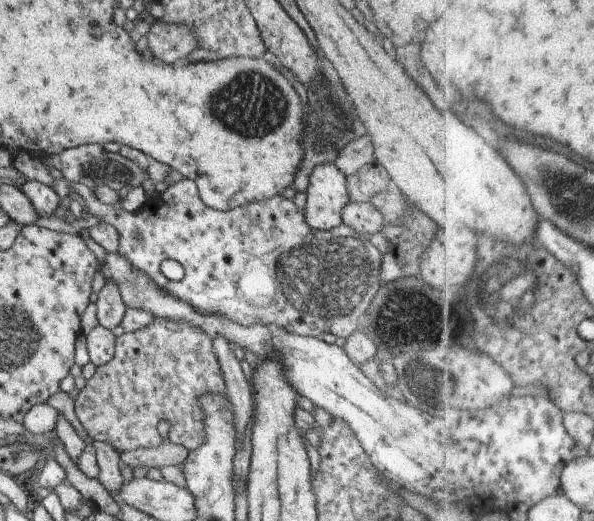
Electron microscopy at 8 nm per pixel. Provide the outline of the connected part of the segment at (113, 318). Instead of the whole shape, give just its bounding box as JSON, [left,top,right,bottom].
[95,281,125,330]

